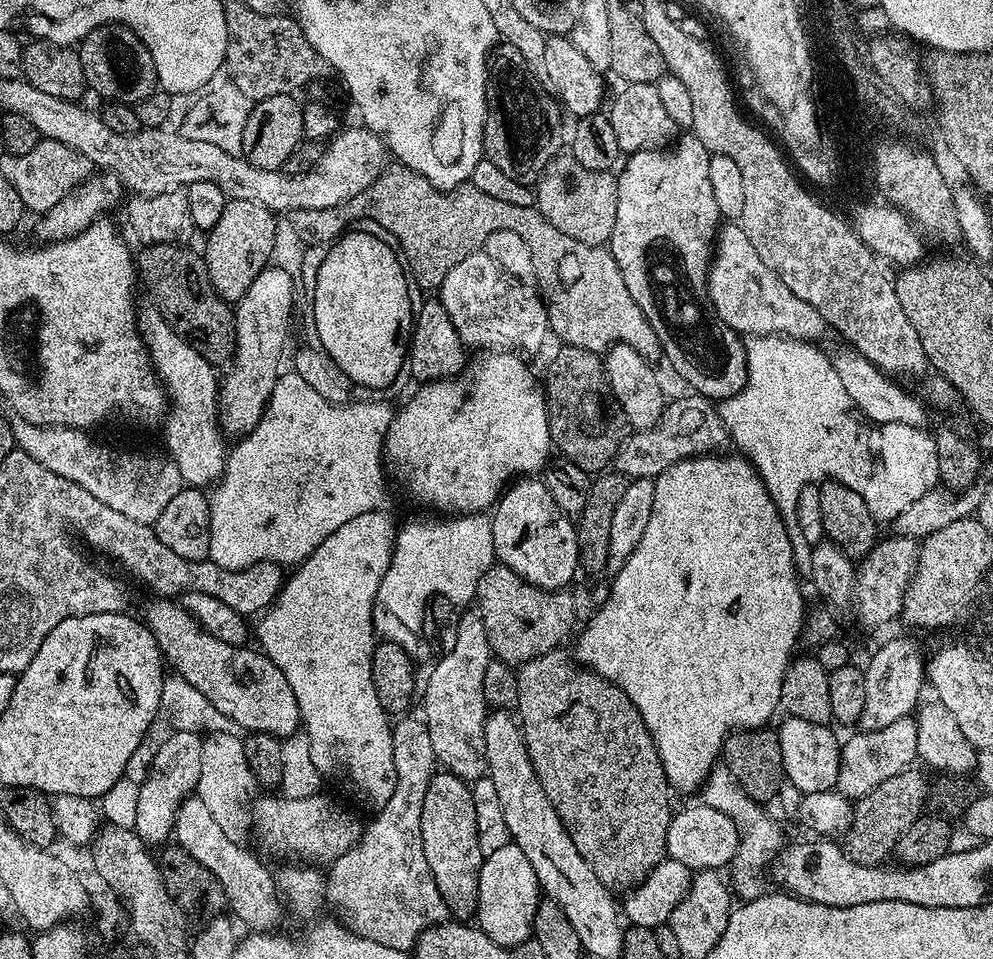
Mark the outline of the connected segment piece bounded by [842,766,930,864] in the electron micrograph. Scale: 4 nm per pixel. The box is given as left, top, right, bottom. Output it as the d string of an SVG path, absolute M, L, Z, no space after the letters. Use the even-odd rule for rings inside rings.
M913 766L886 778L886 782L874 786L870 794L855 801L852 809L852 824L842 837L842 847L854 862L859 864L884 864L887 856L896 851L898 838L910 830L910 826L925 811L928 802L929 777L924 777Z

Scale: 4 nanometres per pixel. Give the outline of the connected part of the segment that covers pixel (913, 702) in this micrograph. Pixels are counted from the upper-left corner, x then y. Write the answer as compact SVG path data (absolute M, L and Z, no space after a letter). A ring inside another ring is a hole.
M904 636L888 640L872 657L864 668L866 702L860 715L859 727L866 732L882 730L898 718L915 713L921 703L920 691L926 688L926 656L916 652L916 644Z

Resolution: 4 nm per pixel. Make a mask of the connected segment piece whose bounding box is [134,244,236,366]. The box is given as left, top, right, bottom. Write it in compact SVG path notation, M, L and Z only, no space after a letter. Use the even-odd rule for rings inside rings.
M150 244L139 250L141 252L137 251L134 256L136 271L143 287L145 284L152 295L151 303L160 311L165 322L181 338L188 340L190 346L194 346L213 366L231 361L232 354L236 351L236 314L233 305L222 299L218 290L214 290L203 255L199 251L191 252L184 244Z

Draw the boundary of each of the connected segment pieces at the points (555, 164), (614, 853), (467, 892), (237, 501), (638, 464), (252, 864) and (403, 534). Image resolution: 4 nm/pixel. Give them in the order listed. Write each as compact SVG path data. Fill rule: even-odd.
M558 154L536 181L534 191L535 207L562 234L570 234L583 244L604 246L611 241L614 218L618 218L618 186L612 172L586 170L575 156Z
M558 647L553 652L547 652L530 662L519 665L516 674L518 678L518 723L524 733L530 762L534 766L537 778L542 782L542 790L546 790L546 798L550 798L558 818L564 823L565 830L572 833L572 841L574 846L578 846L578 854L582 854L582 858L586 858L586 862L590 862L590 870L594 870L594 874L598 874L598 878L606 887L613 890L619 890L619 888L631 890L641 884L652 873L653 868L666 858L666 834L674 815L672 800L668 797L670 785L664 773L662 758L658 758L654 738L650 734L650 730L646 730L646 722L642 722L642 714L638 714L634 702L630 702L628 695L616 684L611 684L609 680L602 678L591 668L585 668L569 653L568 657L564 651L563 647Z
M447 770L437 771L430 778L430 786L426 786L426 798L422 802L422 850L426 850L426 866L430 866L430 874L434 874L438 894L442 894L449 913L457 921L471 921L476 914L478 874L485 854L482 846L478 846L478 822L474 819L474 798L469 781L460 780Z
M295 370L281 371L276 378L272 396L268 399L268 405L264 407L264 413L258 426L254 426L254 430L250 430L248 435L239 437L233 443L236 444L233 448L231 445L226 456L224 474L208 496L210 506L210 554L208 559L212 563L222 566L226 570L242 570L255 564L261 564L263 560L269 560L271 564L281 566L295 566L301 560L306 559L327 536L334 534L334 530L338 530L338 526L342 526L342 522L350 522L350 518L358 518L358 514L366 514L383 505L380 503L384 500L384 472L386 473L386 465L382 459L384 435L390 426L394 412L391 407L388 409L386 405L379 404L376 400L364 400L361 404L356 403L326 402L326 398L322 398L322 394L317 394Z
M687 394L677 400L669 399L662 410L662 418L652 428L633 431L616 451L615 471L629 480L655 480L670 466L691 456L716 454L730 440L728 428L722 422L717 405L706 396Z
M192 794L181 802L180 809L177 810L174 840L186 850L186 854L190 854L190 858L202 862L202 866L206 866L206 870L210 870L210 874L218 878L231 915L245 929L248 927L248 930L255 932L275 929L275 924L280 920L280 904L282 905L277 877L268 873L254 853L236 845L239 843L228 836L222 826L218 826L214 814L210 814L206 802L202 802L199 796Z
M456 514L448 518L436 518L440 520L412 520L405 528L401 527L396 533L396 545L392 547L392 561L382 578L382 586L378 590L376 599L379 607L390 610L394 618L399 618L411 632L419 633L424 621L424 607L432 596L445 596L450 598L458 606L473 603L476 600L476 587L486 574L486 570L492 567L496 560L494 550L494 534L492 533L492 518L488 514Z

